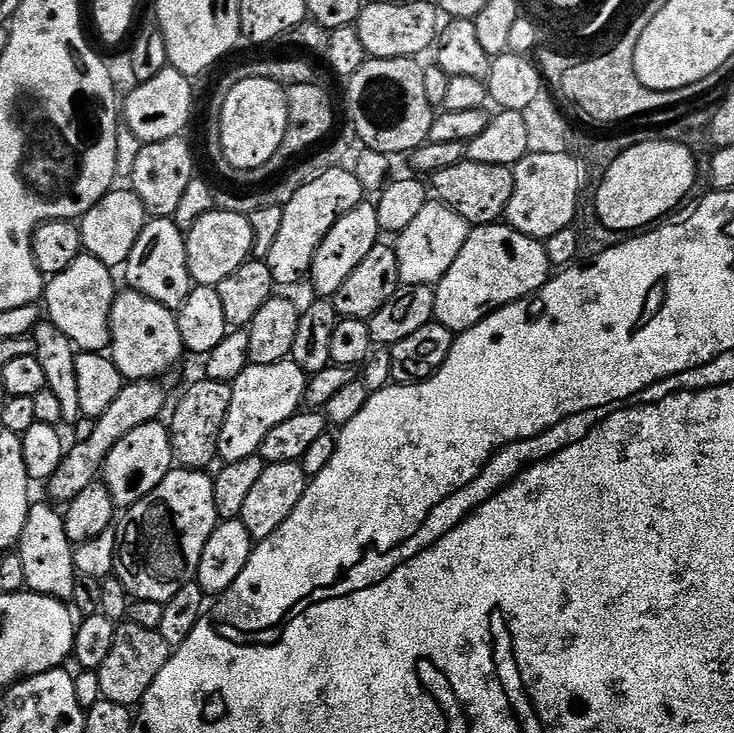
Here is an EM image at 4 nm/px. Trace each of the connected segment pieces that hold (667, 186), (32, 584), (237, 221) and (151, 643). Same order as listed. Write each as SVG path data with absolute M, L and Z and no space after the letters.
M674 141L642 142L622 153L599 177L596 216L601 226L612 232L632 234L655 225L659 216L678 207L696 184L696 160L692 154L691 147Z
M33 503L29 507L26 526L18 541L18 554L26 570L27 591L68 602L75 592L78 577L74 545L66 534L63 515L51 503L48 504Z
M213 210L202 214L194 222L194 226L187 229L184 245L188 259L188 273L193 281L200 286L218 286L222 278L230 278L238 266L242 266L252 256L254 230L250 230L247 215L240 212L220 212Z
M131 622L121 623L114 634L114 646L110 646L110 655L98 669L101 697L119 704L139 705L146 690L150 690L154 678L158 678L162 666L166 666L169 655L168 643L162 638L160 631L146 630L146 626Z

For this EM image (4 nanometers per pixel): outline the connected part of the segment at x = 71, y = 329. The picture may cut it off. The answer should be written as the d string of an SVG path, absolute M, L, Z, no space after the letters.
M81 254L78 258L74 258L74 262L70 262L70 266L66 266L66 270L62 270L62 274L51 277L45 283L42 304L46 309L47 323L53 324L58 330L62 330L62 334L66 334L66 338L70 338L70 342L80 352L104 352L112 343L110 314L118 295L116 280L112 276L115 276L113 269L107 268L102 262L98 262L98 258Z

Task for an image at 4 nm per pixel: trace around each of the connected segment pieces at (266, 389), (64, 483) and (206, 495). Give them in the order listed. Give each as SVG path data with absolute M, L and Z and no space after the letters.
M291 358L279 360L273 364L249 363L248 367L242 370L242 374L238 374L238 378L231 381L230 410L226 414L226 422L222 426L222 434L218 438L219 459L224 464L229 464L230 462L242 462L242 458L257 455L266 434L270 434L270 430L274 430L274 426L286 422L286 418L301 411L304 404L304 391L308 389L308 381L309 377Z
M133 380L125 383L118 398L114 398L110 410L106 410L106 414L102 414L96 420L94 434L86 442L73 443L65 451L64 460L46 484L49 494L53 496L51 499L57 505L66 506L74 498L78 498L78 494L82 494L82 490L86 490L86 486L97 483L104 467L104 459L110 454L110 450L114 450L114 446L118 442L122 442L122 438L126 438L126 434L130 434L130 430L143 424L149 424L151 420L160 420L163 417L163 412L164 388L160 382Z
M173 467L146 498L123 513L118 524L115 575L129 597L165 604L182 586L193 583L202 550L216 529L214 480L204 470Z

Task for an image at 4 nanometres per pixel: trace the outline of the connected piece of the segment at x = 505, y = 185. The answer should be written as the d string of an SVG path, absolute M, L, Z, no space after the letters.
M466 158L461 164L431 173L430 188L439 203L454 210L469 226L495 224L503 217L506 206L510 206L510 194L514 194L514 171L506 164L486 166Z

